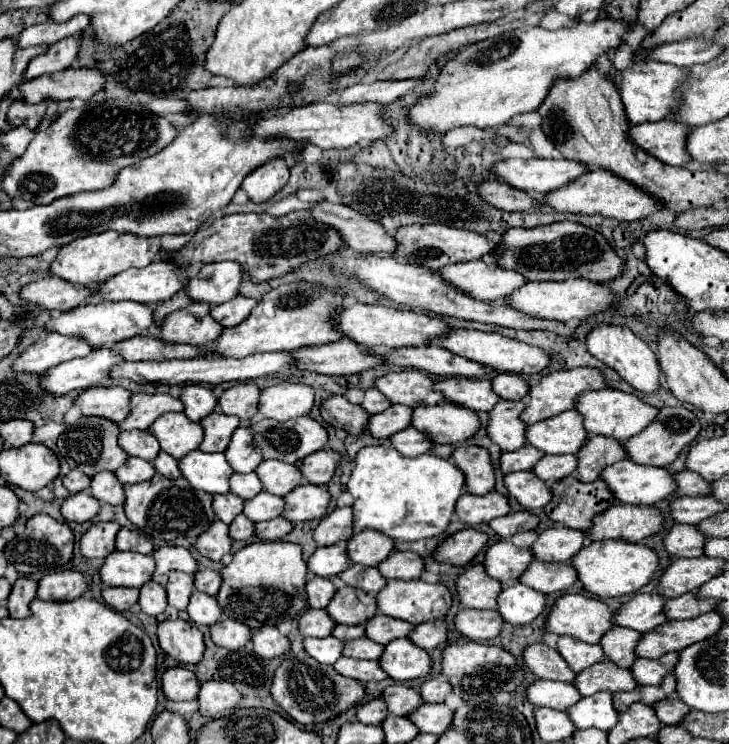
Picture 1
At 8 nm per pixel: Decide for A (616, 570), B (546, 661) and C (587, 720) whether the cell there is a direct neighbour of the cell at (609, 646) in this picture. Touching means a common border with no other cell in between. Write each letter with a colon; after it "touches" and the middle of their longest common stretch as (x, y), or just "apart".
A: apart
B: apart
C: apart

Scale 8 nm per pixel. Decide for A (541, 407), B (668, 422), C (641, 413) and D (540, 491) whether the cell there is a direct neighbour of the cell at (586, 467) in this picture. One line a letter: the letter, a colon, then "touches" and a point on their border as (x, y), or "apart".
A: apart
B: touches (626, 450)
C: touches (607, 436)
D: apart

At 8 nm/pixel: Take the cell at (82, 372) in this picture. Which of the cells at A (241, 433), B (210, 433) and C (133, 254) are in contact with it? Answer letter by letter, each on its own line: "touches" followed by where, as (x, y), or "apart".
A: apart
B: apart
C: apart

